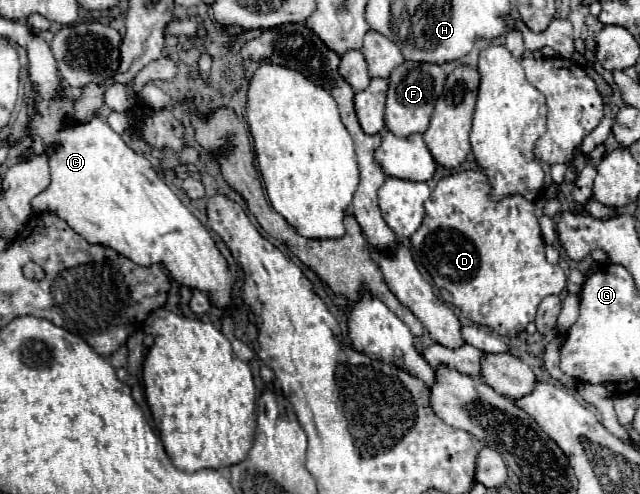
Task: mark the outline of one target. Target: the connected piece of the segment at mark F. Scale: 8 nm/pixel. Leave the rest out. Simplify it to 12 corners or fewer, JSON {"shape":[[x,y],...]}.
{"shape":[[403,62],[389,76],[385,126],[425,132],[443,92],[439,64]]}

